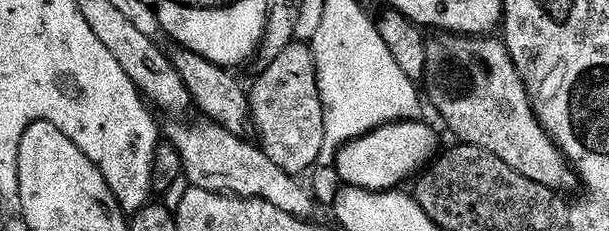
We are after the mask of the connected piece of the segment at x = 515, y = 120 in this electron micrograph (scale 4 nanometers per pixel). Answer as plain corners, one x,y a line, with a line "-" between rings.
435,32
426,39
425,52
425,87
437,113
443,122
456,134
458,141
465,146
485,148
485,152
493,152
497,160
505,160
513,172
521,172
521,176
529,176
537,184
545,184
545,188
568,192
577,186
577,175
567,158
563,155
554,138
547,135
547,130
539,123
535,109
531,107
531,97
527,95
527,85
517,72
513,60
507,51
507,45
495,36
476,36
474,34
453,34

